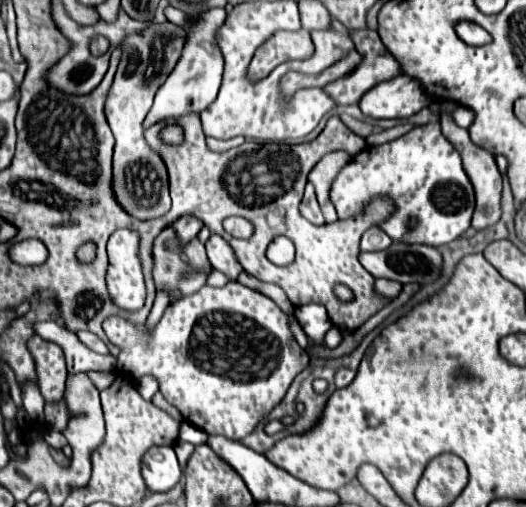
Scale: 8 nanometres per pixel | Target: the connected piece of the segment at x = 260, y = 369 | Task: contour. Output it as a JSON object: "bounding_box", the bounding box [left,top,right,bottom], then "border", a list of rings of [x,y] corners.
{"bounding_box":[103,281,309,439],"border":[[[237,281],[225,287],[203,285],[197,293],[183,295],[165,309],[151,331],[147,331],[145,323],[133,323],[121,315],[107,317],[103,329],[109,341],[121,349],[117,357],[119,371],[131,377],[153,375],[159,381],[159,391],[181,411],[185,421],[203,429],[207,435],[225,435],[229,439],[251,435],[269,417],[273,407],[279,405],[293,379],[309,365],[307,351],[297,345],[289,331],[287,315],[269,297]]]}

